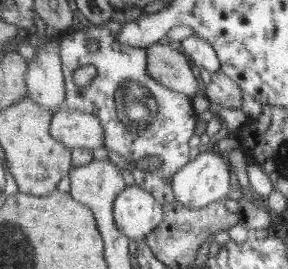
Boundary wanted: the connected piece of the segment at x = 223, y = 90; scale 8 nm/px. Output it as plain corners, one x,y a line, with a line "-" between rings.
222,70
212,75
211,82
204,87
204,96
220,104
225,109
241,109
244,104
244,91

